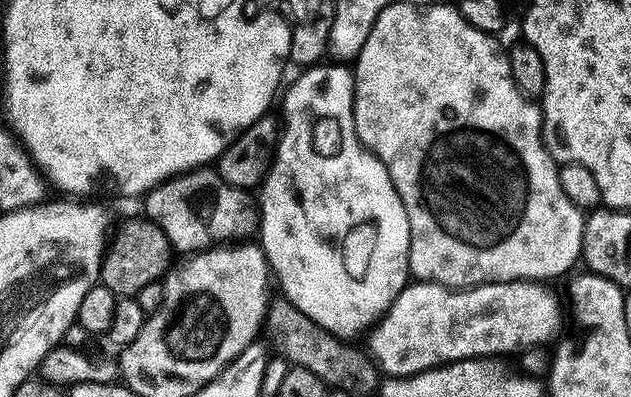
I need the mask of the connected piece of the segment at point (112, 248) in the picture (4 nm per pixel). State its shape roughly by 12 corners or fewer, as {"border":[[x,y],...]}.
{"border":[[146,216],[110,234],[99,281],[116,297],[166,278],[173,250]]}

